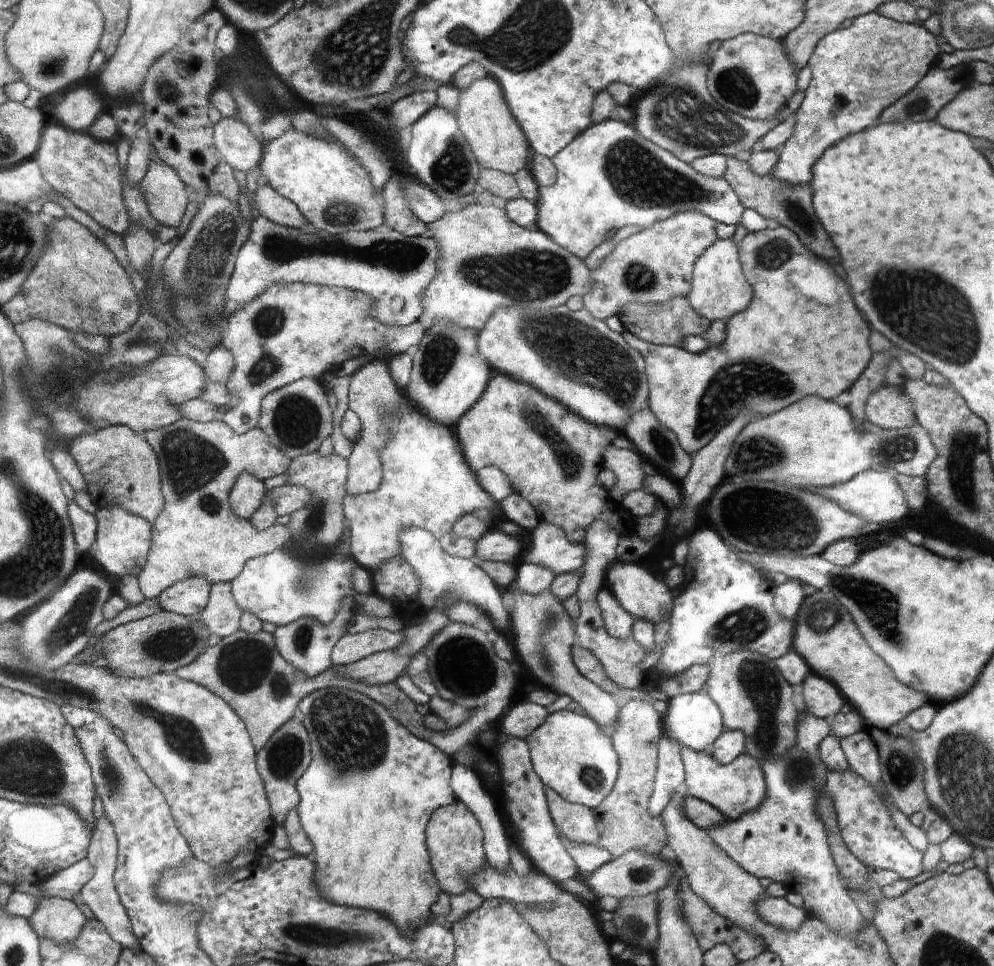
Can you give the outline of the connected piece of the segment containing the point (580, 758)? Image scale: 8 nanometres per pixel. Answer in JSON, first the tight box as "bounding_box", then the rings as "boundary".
{"bounding_box":[525,709,621,810],"boundary":[[[563,709],[550,714],[541,727],[525,738],[529,745],[529,755],[532,757],[534,770],[546,788],[554,789],[569,803],[578,803],[592,810],[600,806],[613,791],[621,768],[616,746],[612,746],[610,736],[604,734],[598,725],[593,717],[588,718],[586,714],[576,714],[576,711]]]}

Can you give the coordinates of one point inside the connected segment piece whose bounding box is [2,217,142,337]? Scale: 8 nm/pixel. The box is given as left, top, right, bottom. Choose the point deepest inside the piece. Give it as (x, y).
(80, 284)

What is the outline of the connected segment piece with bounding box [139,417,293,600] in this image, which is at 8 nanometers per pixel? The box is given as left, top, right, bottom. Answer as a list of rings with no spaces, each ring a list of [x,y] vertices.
[[[184,417],[167,427],[158,427],[146,431],[145,437],[153,445],[159,456],[163,472],[163,484],[166,506],[164,512],[155,522],[155,541],[148,562],[140,574],[141,587],[147,598],[160,600],[162,593],[175,584],[193,576],[208,577],[214,584],[233,582],[245,568],[250,559],[256,559],[269,552],[284,547],[293,538],[288,525],[274,523],[262,529],[260,534],[250,519],[240,518],[231,503],[231,496],[238,476],[246,471],[257,477],[270,478],[289,470],[293,460],[274,445],[269,436],[258,426],[239,435],[226,421],[202,422]]]

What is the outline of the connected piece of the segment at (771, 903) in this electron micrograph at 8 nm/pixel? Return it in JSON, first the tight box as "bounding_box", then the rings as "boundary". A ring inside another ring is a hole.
{"bounding_box":[761,896,805,929],"boundary":[[[767,896],[761,904],[761,915],[767,921],[787,929],[800,927],[805,920],[805,912],[804,908],[791,905],[784,897]]]}

